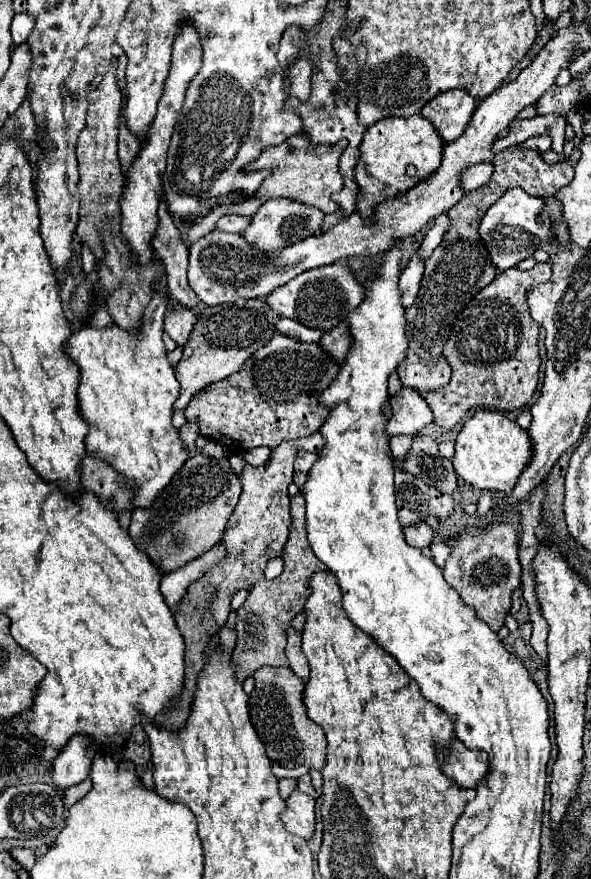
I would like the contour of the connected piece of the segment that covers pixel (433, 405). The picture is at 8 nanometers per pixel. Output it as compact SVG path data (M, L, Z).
M537 263L529 271L521 271L517 267L511 267L503 273L499 273L487 287L483 287L465 307L457 313L455 321L451 323L451 331L447 337L447 343L443 345L443 357L447 359L451 367L451 381L445 387L439 387L435 391L423 393L421 397L427 401L429 409L435 415L435 425L443 429L453 429L471 409L497 409L497 411L515 411L527 405L539 383L539 325L531 319L527 311L527 299L525 291L533 283L543 283L551 277L551 265L549 263Z

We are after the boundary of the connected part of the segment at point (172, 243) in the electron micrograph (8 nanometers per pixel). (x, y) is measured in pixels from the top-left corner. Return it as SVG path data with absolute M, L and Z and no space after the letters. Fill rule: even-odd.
M163 201L157 209L157 217L159 225L151 239L151 247L165 265L169 297L179 305L193 309L199 305L199 297L187 285L187 245L183 243L181 231L175 227L173 217Z

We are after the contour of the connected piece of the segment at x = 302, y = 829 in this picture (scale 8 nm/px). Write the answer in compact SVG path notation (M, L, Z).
M293 791L281 819L289 833L311 839L315 833L315 799L301 791Z

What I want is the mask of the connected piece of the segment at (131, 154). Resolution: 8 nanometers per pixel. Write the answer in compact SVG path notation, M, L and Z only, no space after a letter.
M121 117L121 125L119 125L119 161L121 161L121 167L123 167L123 175L133 165L133 161L139 153L139 147L141 147L141 141L135 135L131 137L131 133L125 127L125 121Z

